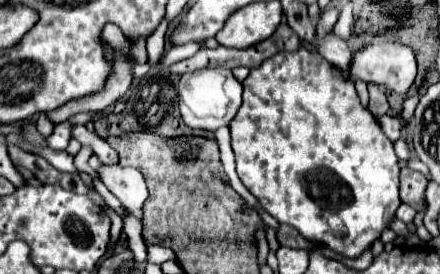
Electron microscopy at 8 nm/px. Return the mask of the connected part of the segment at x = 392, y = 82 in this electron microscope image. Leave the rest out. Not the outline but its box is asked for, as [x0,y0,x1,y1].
[350,39,416,95]

